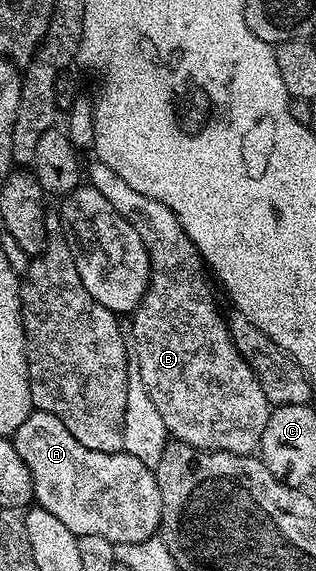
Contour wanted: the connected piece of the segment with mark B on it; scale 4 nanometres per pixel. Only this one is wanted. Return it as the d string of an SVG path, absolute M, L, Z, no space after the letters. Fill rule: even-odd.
M92 161L91 164L88 162L85 179L93 189L97 189L97 193L101 193L101 197L105 197L105 201L109 201L109 205L113 205L113 209L117 209L117 213L121 213L121 217L125 217L125 221L129 221L129 225L133 225L133 229L137 229L137 237L141 237L149 253L151 280L142 301L130 316L129 335L133 340L134 362L141 365L139 376L168 434L176 442L188 444L200 451L229 452L230 455L254 454L259 448L273 405L262 392L261 383L249 369L245 357L241 357L237 345L233 345L224 312L219 312L215 304L215 295L211 292L212 280L205 270L202 255L195 247L195 240L187 236L173 209L166 207L160 199L137 193L137 189L127 184L125 177L109 169L109 165L98 161Z

